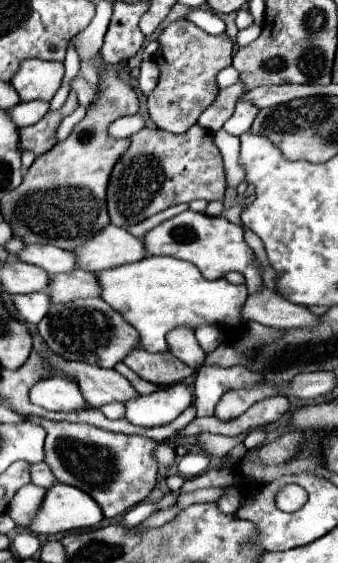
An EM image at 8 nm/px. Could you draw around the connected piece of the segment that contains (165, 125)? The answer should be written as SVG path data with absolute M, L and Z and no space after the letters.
M179 19L165 27L157 37L159 49L153 55L157 61L161 77L155 91L147 99L147 109L151 121L157 129L171 131L171 133L185 133L191 125L197 123L199 115L215 101L219 87L217 87L217 73L231 65L233 61L233 43L227 33L209 35L197 25Z

